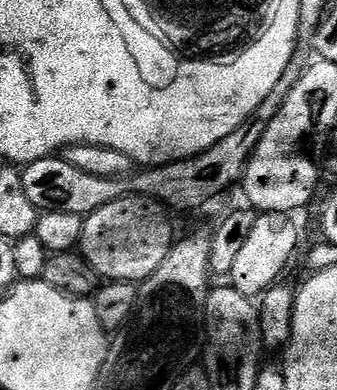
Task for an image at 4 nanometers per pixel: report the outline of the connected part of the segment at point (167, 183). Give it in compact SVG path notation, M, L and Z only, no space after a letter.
M293 62L286 74L282 74L282 82L274 86L270 98L266 98L266 102L256 111L255 116L247 124L234 130L234 134L222 138L222 142L210 146L210 150L202 154L194 154L178 162L148 166L143 170L133 171L121 180L88 174L85 170L72 166L60 154L47 156L33 164L23 165L21 178L26 195L41 213L66 212L82 217L90 215L94 210L102 210L102 206L120 199L122 193L129 196L145 196L147 200L154 200L161 206L167 206L169 209L181 208L184 212L190 211L191 208L200 208L203 204L210 203L215 196L222 195L231 184L241 183L248 160L254 154L265 127L274 118L276 111L284 105L286 94L290 94L294 82L298 82L304 69L303 63Z

